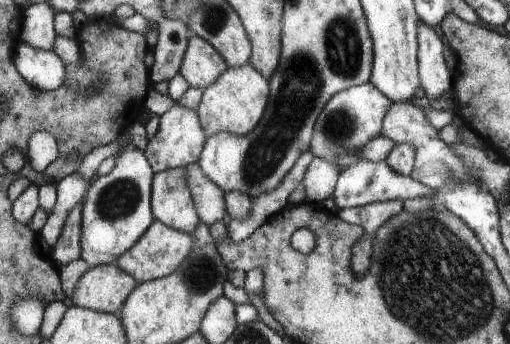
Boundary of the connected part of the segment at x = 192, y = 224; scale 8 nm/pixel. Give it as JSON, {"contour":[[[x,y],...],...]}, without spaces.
{"contour":[[[185,168],[155,173],[151,192],[151,209],[155,220],[174,230],[192,234],[201,223]]]}

